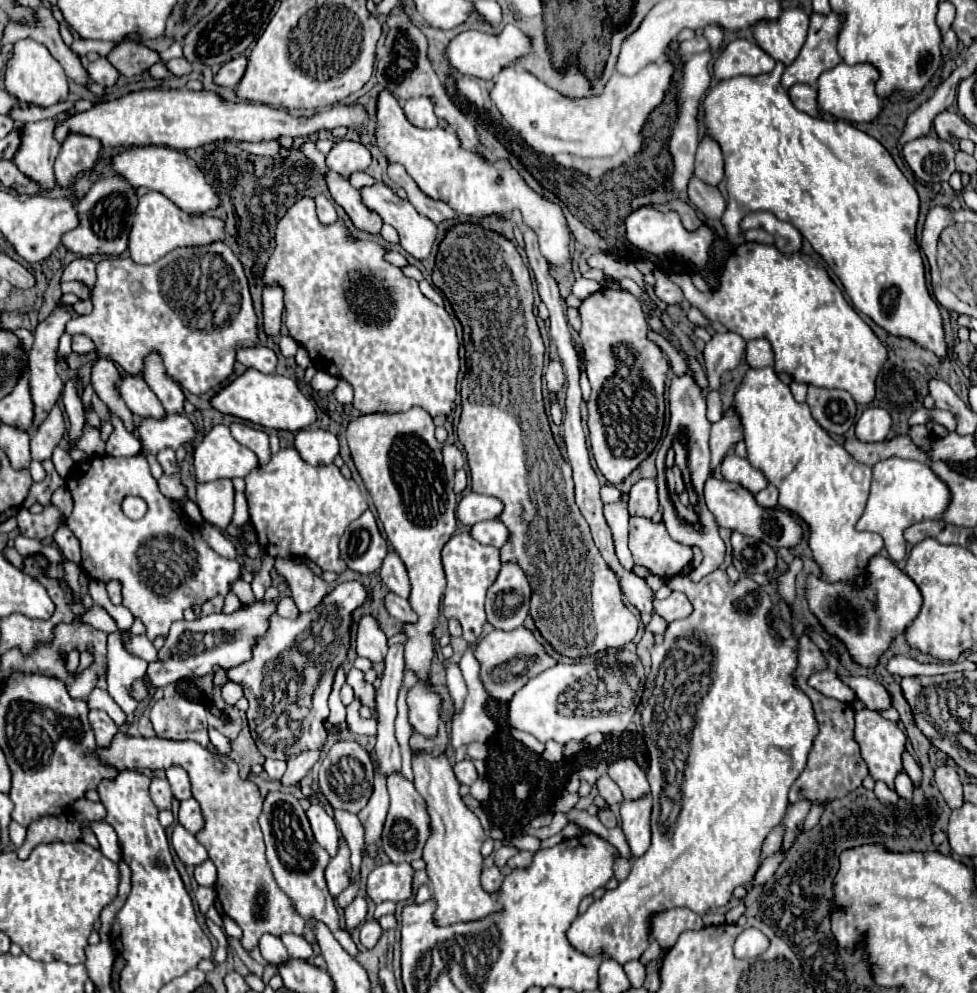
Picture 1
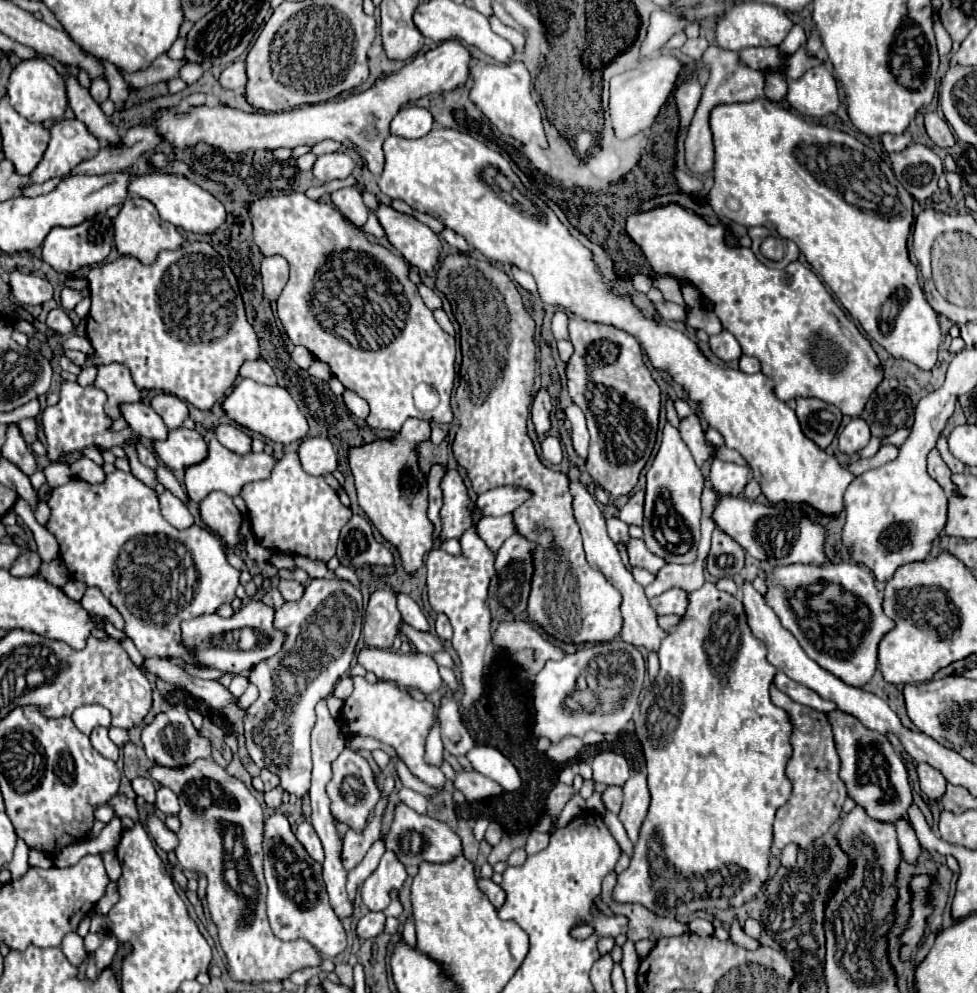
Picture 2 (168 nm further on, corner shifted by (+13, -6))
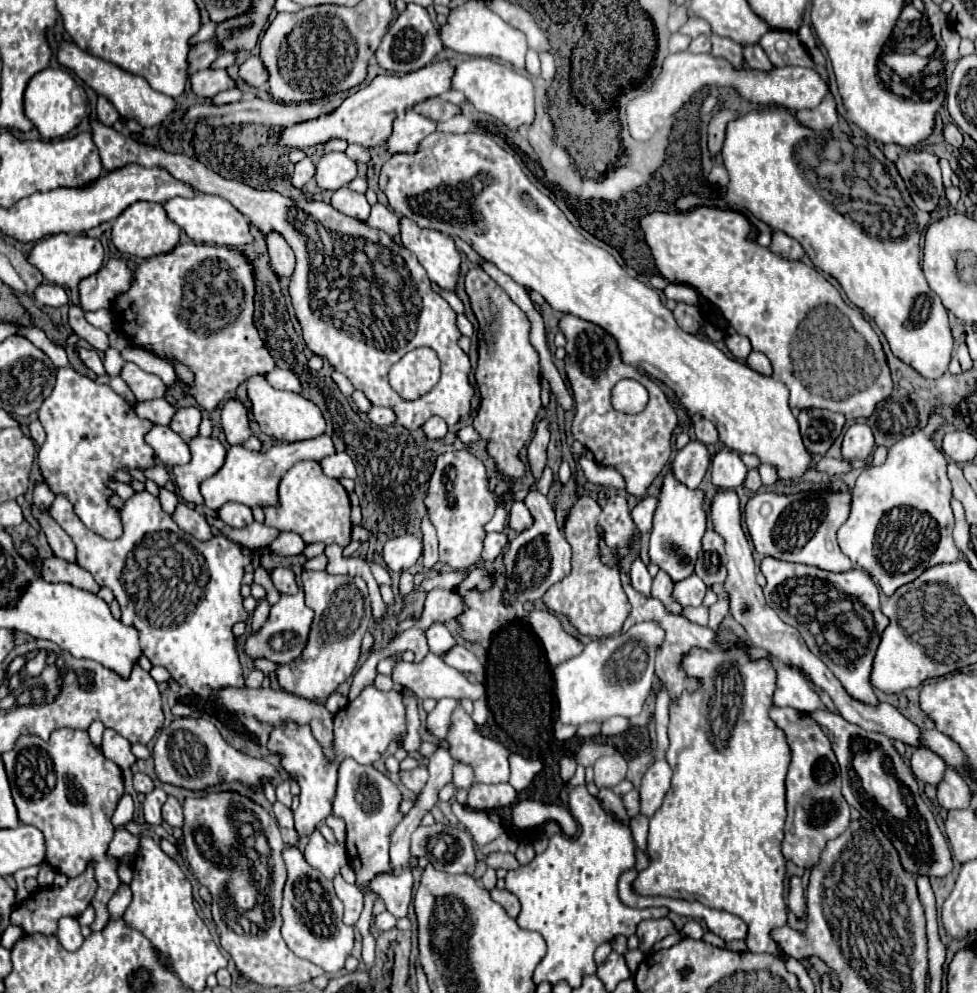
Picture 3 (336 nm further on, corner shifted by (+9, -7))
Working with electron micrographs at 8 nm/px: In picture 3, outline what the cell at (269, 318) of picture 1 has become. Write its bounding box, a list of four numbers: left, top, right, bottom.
[265,231,295,277]

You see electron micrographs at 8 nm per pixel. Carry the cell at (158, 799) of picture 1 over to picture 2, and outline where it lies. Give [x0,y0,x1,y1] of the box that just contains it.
[131,776,155,804]

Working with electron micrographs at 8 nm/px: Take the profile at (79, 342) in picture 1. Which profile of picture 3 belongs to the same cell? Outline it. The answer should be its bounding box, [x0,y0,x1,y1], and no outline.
[79,349,105,375]

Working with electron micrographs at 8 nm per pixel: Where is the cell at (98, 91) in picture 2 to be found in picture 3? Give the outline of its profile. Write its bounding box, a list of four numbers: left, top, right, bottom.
[97,97,119,127]

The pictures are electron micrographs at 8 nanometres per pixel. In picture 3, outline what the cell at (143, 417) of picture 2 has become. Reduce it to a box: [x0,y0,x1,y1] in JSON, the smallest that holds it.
[145,425,191,467]

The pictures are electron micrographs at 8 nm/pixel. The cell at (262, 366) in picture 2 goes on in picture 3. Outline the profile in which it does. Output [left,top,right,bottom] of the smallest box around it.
[265,369,301,393]

